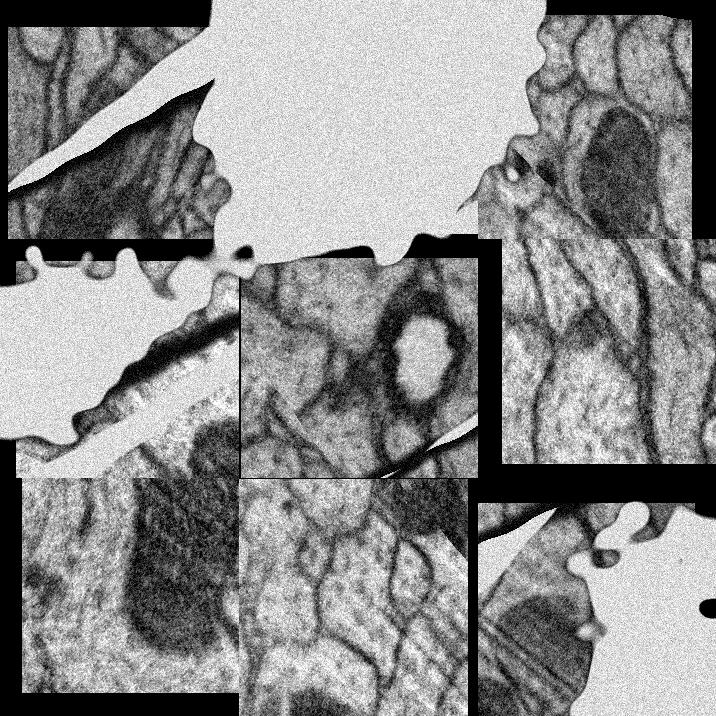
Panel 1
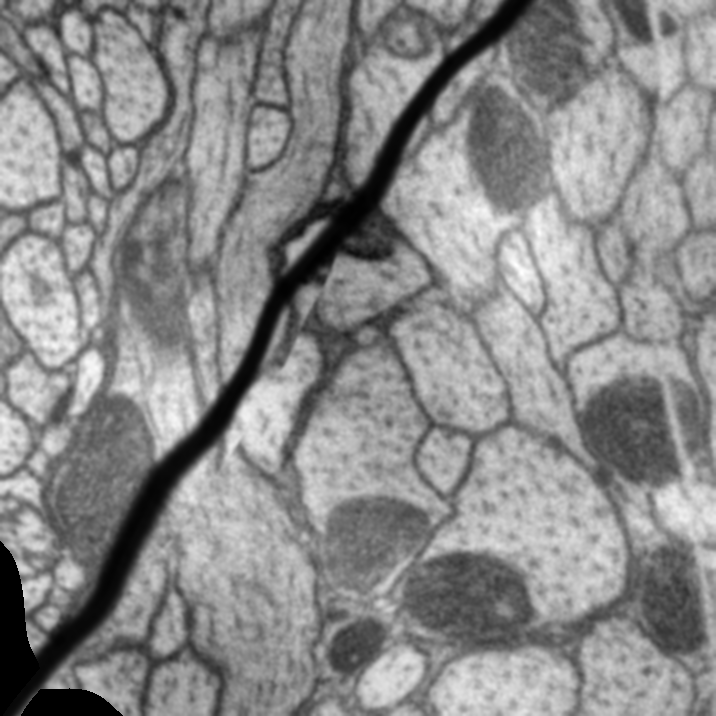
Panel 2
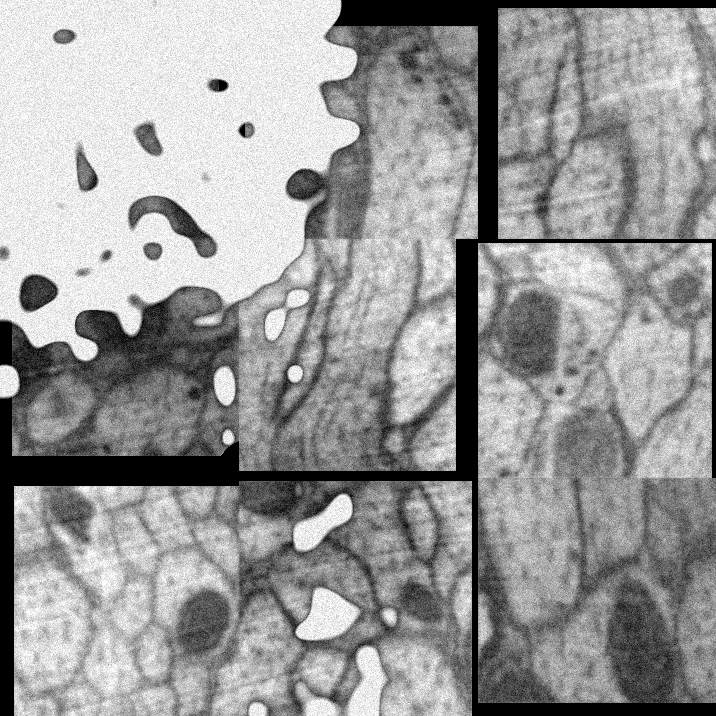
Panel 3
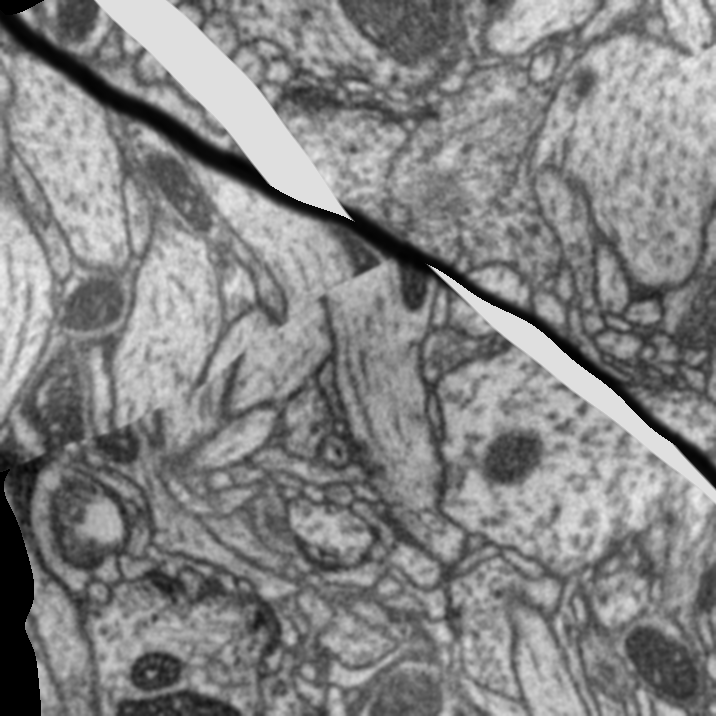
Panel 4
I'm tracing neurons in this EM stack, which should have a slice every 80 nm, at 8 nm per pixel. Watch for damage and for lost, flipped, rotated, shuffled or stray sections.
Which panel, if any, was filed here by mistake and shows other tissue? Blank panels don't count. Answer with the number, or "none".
4

